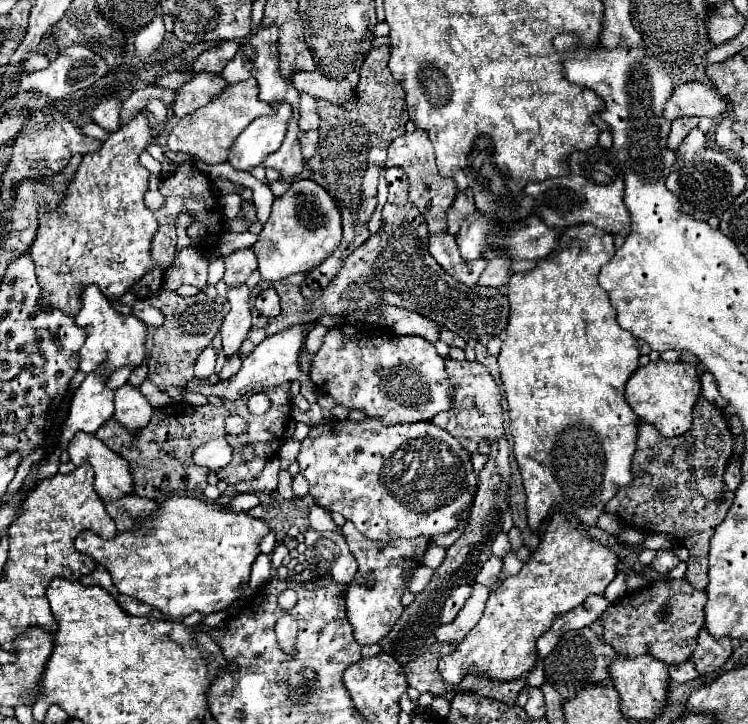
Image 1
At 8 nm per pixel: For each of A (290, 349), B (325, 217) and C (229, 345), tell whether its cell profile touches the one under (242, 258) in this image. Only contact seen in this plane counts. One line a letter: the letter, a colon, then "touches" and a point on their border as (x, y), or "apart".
A: apart
B: touches (256, 258)
C: touches (236, 285)

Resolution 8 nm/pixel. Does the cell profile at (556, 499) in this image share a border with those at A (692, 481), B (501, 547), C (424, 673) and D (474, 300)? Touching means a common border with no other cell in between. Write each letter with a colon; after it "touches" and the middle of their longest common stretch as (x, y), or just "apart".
A: touches (631, 469)
B: apart
C: apart
D: touches (509, 310)

